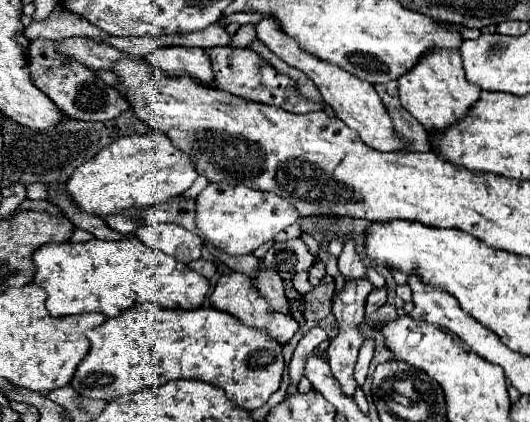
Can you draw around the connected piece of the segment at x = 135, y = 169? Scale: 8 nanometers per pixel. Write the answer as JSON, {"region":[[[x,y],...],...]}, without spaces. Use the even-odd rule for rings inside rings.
{"region":[[[153,130],[149,134],[141,134],[141,136],[137,134],[133,138],[129,136],[119,138],[107,148],[103,148],[95,158],[91,158],[87,164],[79,166],[73,172],[73,176],[67,182],[67,190],[81,210],[99,216],[99,214],[115,214],[131,206],[155,206],[165,203],[169,198],[179,196],[185,190],[189,190],[195,178],[197,178],[197,170],[195,170],[195,162],[191,160],[191,156],[175,148],[167,134]]]}

